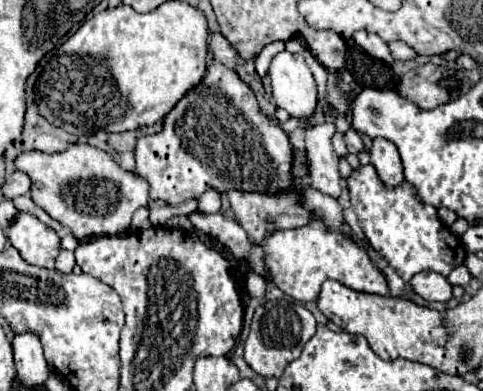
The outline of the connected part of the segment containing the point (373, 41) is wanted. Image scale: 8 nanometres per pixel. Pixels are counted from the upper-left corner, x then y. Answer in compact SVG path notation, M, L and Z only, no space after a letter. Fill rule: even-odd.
M360 29L360 31L356 31L356 33L352 35L352 39L354 39L364 51L368 51L372 57L376 57L376 59L380 59L380 61L386 61L386 63L392 63L392 61L394 61L392 55L390 55L390 51L388 51L388 47L386 47L386 43L384 43L378 35Z

